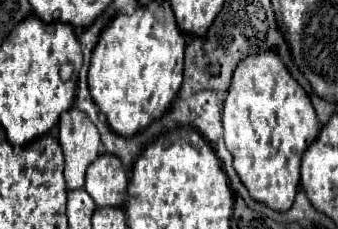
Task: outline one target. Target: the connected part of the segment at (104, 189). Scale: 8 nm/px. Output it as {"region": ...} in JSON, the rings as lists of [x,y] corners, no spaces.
{"region":[[[100,154],[86,172],[84,190],[96,206],[124,206],[128,176],[116,156]]]}

